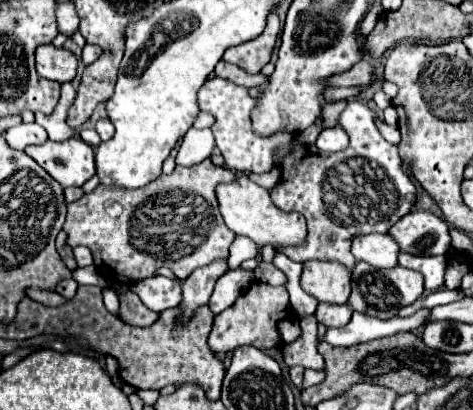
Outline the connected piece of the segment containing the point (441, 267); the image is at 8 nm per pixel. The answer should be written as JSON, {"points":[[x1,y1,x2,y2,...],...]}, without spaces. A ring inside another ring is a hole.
{"points":[[399,254,399,266,411,268,423,274,427,290,443,288,445,278,445,256,413,256,413,254]]}

